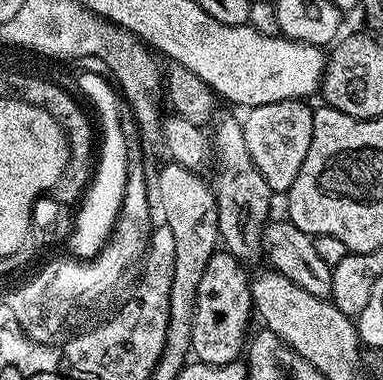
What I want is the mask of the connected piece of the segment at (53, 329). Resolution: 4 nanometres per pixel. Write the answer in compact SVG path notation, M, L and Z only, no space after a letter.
M124 99L118 100L117 106L119 107L119 123L123 127L123 139L127 139L127 179L122 207L114 221L113 230L96 254L98 257L93 257L90 261L50 260L48 268L40 270L41 281L37 281L37 285L33 285L30 280L26 280L21 285L25 293L21 293L21 301L17 301L17 305L21 305L21 313L17 313L17 317L25 321L25 326L20 328L20 332L33 338L34 341L60 343L66 340L67 335L76 335L103 321L108 321L132 290L143 264L145 250L149 248L149 240L155 228L155 220L153 221L155 201L151 196L151 169L149 173L148 167L145 166L147 142L141 135L141 128L135 119L135 111L132 107Z

